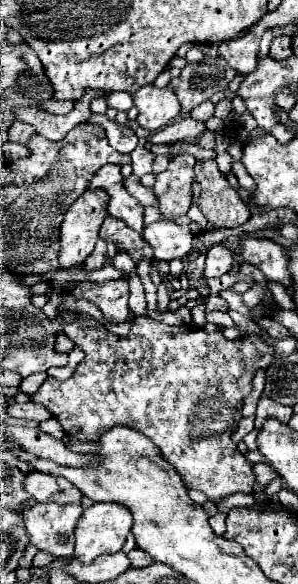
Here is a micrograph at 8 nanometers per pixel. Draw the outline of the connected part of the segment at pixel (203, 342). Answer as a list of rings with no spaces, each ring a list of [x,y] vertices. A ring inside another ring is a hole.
[[[80,313],[77,320],[64,327],[64,331],[76,347],[86,353],[84,359],[78,363],[74,375],[64,383],[48,377],[32,395],[32,401],[46,405],[60,421],[66,435],[78,441],[98,441],[104,431],[110,431],[116,425],[126,425],[144,433],[162,451],[166,461],[178,469],[184,483],[200,489],[212,501],[224,499],[232,493],[254,495],[254,463],[236,449],[232,433],[242,419],[242,401],[252,391],[254,371],[260,367],[266,369],[274,361],[274,349],[266,345],[258,334],[244,335],[240,341],[228,341],[220,331],[208,333],[198,327],[188,327],[190,325],[170,327],[152,317],[136,317],[128,335],[112,335],[93,317]],[[260,355],[264,355],[264,359],[256,361]]]

